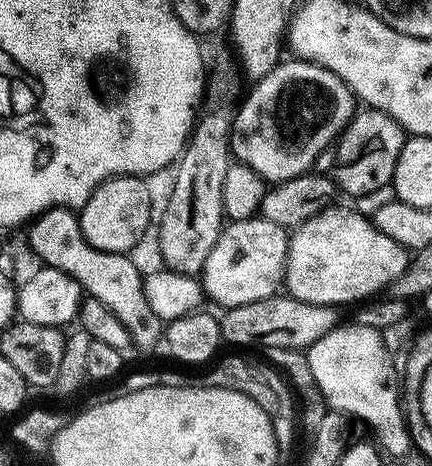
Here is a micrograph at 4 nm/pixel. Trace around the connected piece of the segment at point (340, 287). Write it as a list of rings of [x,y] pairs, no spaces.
[[[337,206],[321,210],[289,235],[284,275],[284,286],[289,297],[304,300],[313,306],[341,307],[342,302],[358,302],[361,298],[370,297],[373,299],[377,290],[385,291],[404,272],[408,261],[405,247],[380,232],[365,213]]]

